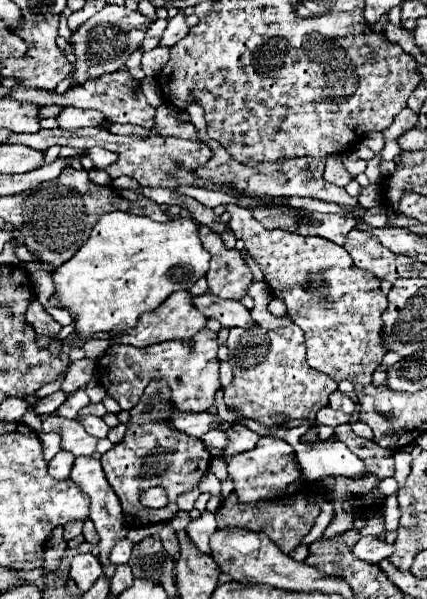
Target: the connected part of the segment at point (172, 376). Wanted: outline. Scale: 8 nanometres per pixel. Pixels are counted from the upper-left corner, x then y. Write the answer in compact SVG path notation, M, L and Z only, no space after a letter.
M210 329L198 331L196 339L184 341L164 341L150 347L132 347L132 345L110 345L104 357L98 361L98 381L106 387L106 393L112 395L122 409L130 409L142 395L144 387L154 377L164 377L172 389L172 403L178 411L198 413L214 407L214 391L220 389L218 379L218 341L216 333Z

